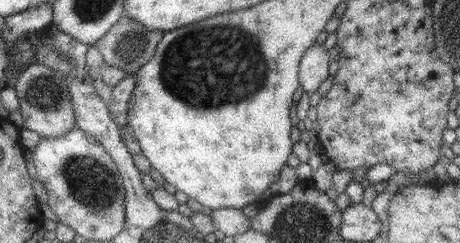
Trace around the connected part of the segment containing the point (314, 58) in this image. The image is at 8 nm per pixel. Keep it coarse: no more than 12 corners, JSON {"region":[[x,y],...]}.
{"region":[[311,44],[299,62],[299,86],[315,93],[328,76],[323,45]]}

